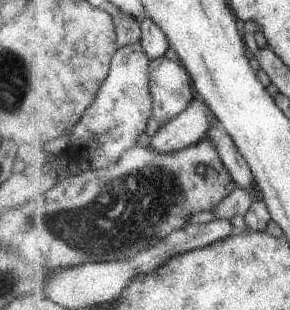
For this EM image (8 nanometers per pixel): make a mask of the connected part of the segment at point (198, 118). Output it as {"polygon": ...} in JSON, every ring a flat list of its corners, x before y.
{"polygon":[[196,96,184,112,162,125,151,137,149,146,160,152,174,152,205,138,215,123,219,124,214,111]]}

